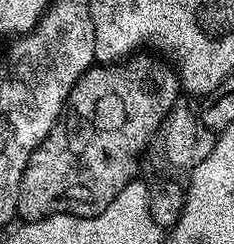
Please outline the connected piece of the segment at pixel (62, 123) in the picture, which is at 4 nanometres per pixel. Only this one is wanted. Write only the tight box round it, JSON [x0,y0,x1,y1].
[17,54,180,222]

